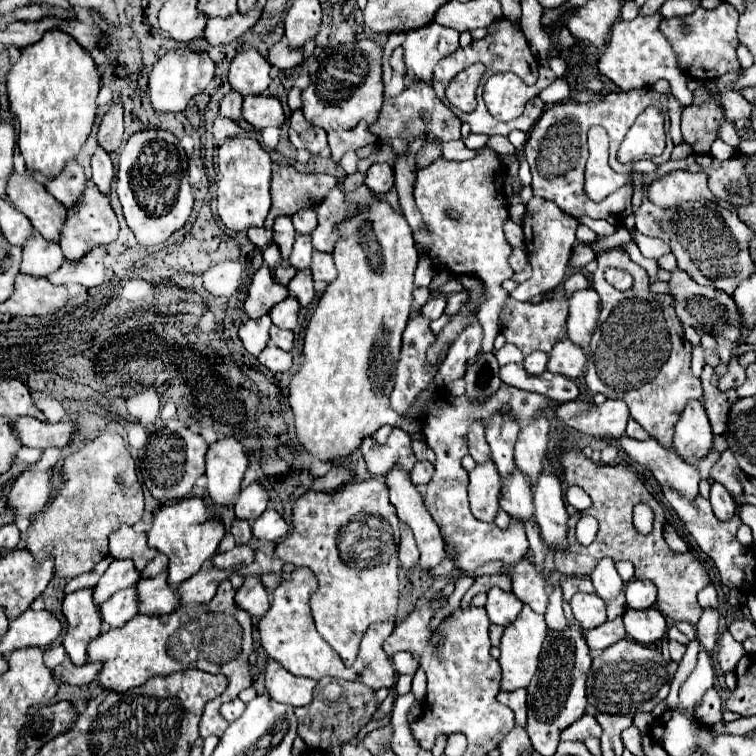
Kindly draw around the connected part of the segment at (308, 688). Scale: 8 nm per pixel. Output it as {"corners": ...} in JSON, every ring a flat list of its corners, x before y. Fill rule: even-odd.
{"corners":[[274,660,266,662,264,676,266,676,266,690,270,698,292,706,306,706,316,686,316,682,310,678,292,676,280,662,274,662]]}

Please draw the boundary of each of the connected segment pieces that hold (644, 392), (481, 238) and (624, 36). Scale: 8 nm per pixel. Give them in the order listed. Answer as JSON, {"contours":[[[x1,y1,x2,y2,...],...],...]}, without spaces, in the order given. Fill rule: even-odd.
{"contours":[[[622,248,598,252,598,268,592,274,592,288,600,296,600,322,590,342,586,386,606,398,620,398,628,404,638,424,664,448,672,448,674,426,690,400,702,402,702,384,690,370,692,346,684,338,682,324,674,312,670,294,650,292,648,274,630,260],[604,268,624,268,636,274,636,284,628,292,618,292,604,280]],[[482,148,472,160,450,162,436,160,428,168,418,170,414,184,414,200,424,216,424,226,414,234,416,244,430,256,434,268,444,268,450,274,474,274,486,286,486,302,478,310,478,322,484,328,484,342,480,352,494,350,494,338,498,334,498,316,502,304,506,304,508,292,502,288,502,280,512,278,514,270,508,264,512,246,504,238,504,220,508,218,508,200,504,196,506,168,498,154,490,148],[446,208,454,208,460,220,446,216]],[[638,14,634,20,616,22,610,30,606,48,598,58,598,72,602,76,606,76,610,82,614,82,624,92,652,86,656,80,668,80,674,90,672,96,678,98,684,106,690,106,692,92,686,86,688,76,678,66,678,58,668,42,668,38,660,32,660,28,658,28,660,20,662,20,660,14,652,14,652,16]]]}

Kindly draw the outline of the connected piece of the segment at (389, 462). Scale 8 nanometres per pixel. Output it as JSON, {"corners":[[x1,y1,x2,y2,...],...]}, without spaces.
{"corners":[[400,428,392,430,392,434,384,446,376,444,368,436,362,442,360,452,366,460,370,474,374,474,374,476,384,476,386,470,390,470,390,466,394,466,394,464,400,464,406,470,412,470,412,466,416,464,416,462,412,462,412,454,410,454,410,436]]}

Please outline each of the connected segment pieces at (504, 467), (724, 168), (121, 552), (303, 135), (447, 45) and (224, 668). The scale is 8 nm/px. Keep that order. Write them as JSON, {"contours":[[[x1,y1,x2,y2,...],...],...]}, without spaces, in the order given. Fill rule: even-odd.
{"contours":[[[494,416,486,428,486,442,492,450,492,462,496,464,500,476,510,476,514,466,514,444,520,434,518,422,512,416]],[[699,153,691,154,686,159,678,161,669,160,659,165,654,173,644,174,643,191,645,192,647,185,653,180,675,170,681,169,693,173,705,171,708,174,708,188,718,200,726,200,726,196,730,198,730,194,726,194,726,184,738,182,742,184,742,194,732,196,732,206,734,208,748,206,752,198,750,178,744,174,744,166,748,160,750,160,748,154,736,154,728,160,718,160,710,154,699,155]],[[120,526,110,534,110,556,116,560,132,560,136,570,142,572,146,564,156,556,156,550,150,550,146,544,144,532,134,532,132,526]],[[296,110,290,116,288,134,290,134,290,142,296,148,310,150,312,154,318,154,322,148,326,148,326,132,322,132,322,128,310,126,300,110]],[[436,22,422,26,422,30,410,30,406,42,402,44,408,74,416,80,432,84,434,66,438,60,458,50,458,36,460,32,454,28,446,28]],[[230,580,220,582,216,598,208,604,192,604,178,608,166,616,142,616,136,614,126,626,110,628,98,634,86,654,86,662,102,662,102,670,98,672,98,686,112,692,126,692,128,688,142,686,146,678,154,674,170,674,176,670,196,668,210,674,224,674,228,678,228,686,220,696,208,702,205,706,202,720,200,720,200,736,206,738,210,734,222,736,228,728,228,722,220,716,220,704,234,700,240,690,252,686,252,676,248,670,248,656,254,648,252,640,252,618,238,610,232,602,234,588],[216,602,216,604,214,604],[216,610,216,626,212,630]]]}

